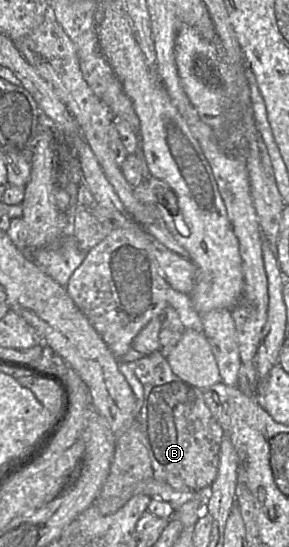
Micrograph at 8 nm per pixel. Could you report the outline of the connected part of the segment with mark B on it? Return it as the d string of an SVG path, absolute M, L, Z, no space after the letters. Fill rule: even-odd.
M159 351L136 360L134 371L144 389L138 423L145 437L145 446L151 460L153 477L166 482L177 490L208 490L217 476L224 431L207 407L202 389L188 384L176 376L167 358Z

